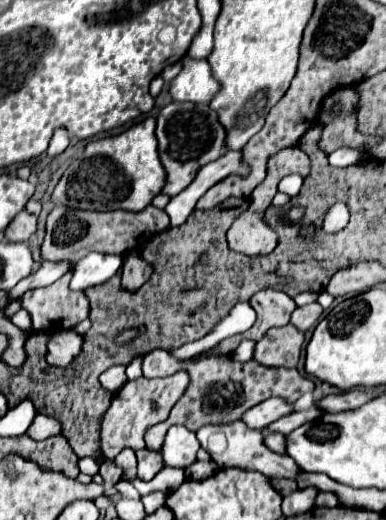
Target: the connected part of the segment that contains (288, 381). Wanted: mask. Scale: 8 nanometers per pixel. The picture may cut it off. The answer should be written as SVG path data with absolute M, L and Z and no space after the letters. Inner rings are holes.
M154 349L144 357L144 377L168 377L176 373L178 369L186 369L190 373L190 387L188 391L178 399L178 403L172 407L172 413L166 421L160 421L160 425L152 425L146 433L146 447L160 451L164 443L164 435L172 425L184 425L190 431L198 431L204 425L210 423L230 423L242 419L242 413L250 409L252 405L258 405L266 401L268 397L280 397L288 403L294 403L298 397L302 397L308 391L314 391L314 383L306 377L302 377L296 369L278 369L278 367L264 367L256 363L254 359L240 363L226 355L222 357L206 357L202 363L194 361L180 361L174 359L164 349Z

